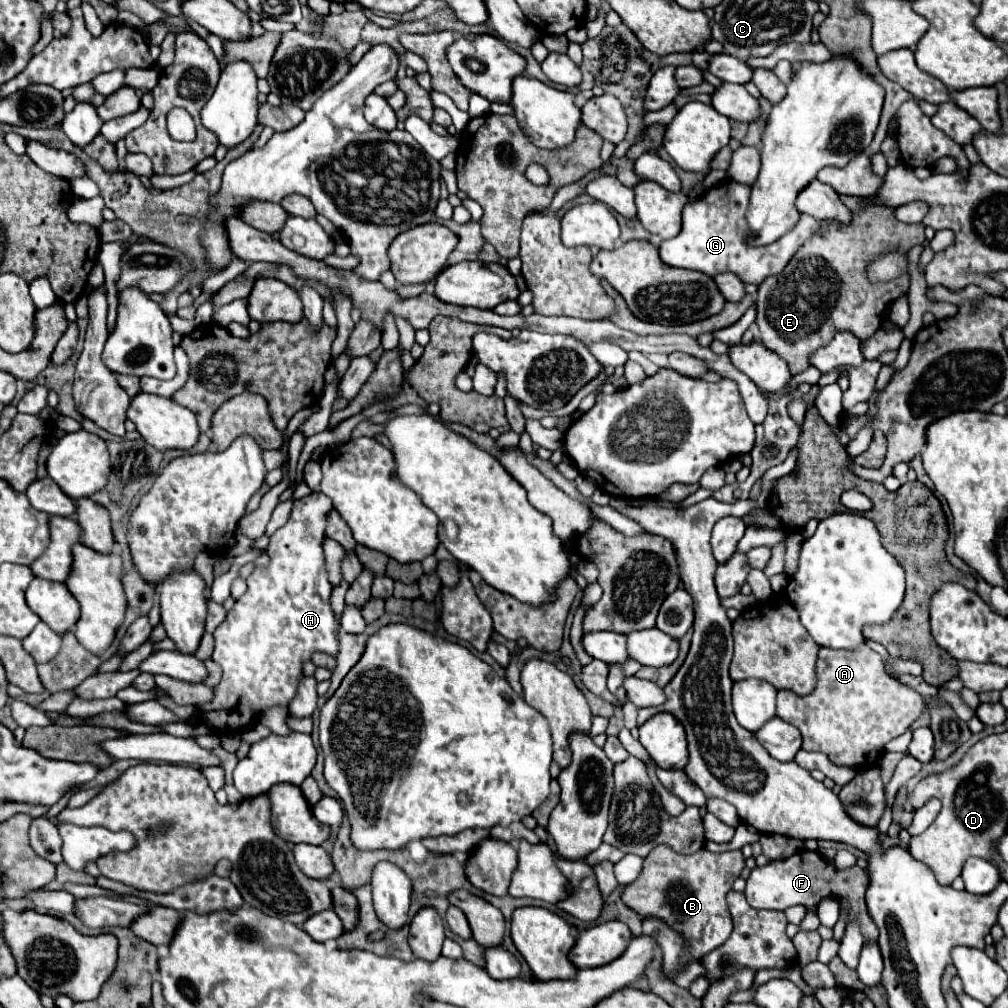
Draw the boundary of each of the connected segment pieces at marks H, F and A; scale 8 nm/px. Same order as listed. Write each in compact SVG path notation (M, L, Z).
M312 492L310 496L294 502L288 524L270 536L270 544L266 550L270 556L270 564L254 568L254 572L246 580L248 582L246 594L236 600L226 620L216 628L214 632L216 648L212 660L222 666L224 676L222 682L214 688L214 700L200 706L204 720L212 724L216 732L242 730L250 726L254 720L258 720L258 716L264 710L276 704L290 704L290 700L296 694L298 680L302 676L302 664L308 662L314 652L326 652L330 656L336 656L336 650L340 648L338 642L340 624L336 622L328 602L332 584L328 582L322 552L322 544L326 538L324 532L326 518L332 512L332 508L334 508L332 500L322 492Z
M800 852L786 860L774 860L768 866L754 868L748 878L748 904L752 908L766 908L766 910L786 910L790 906L804 906L808 912L818 912L820 902L832 898L836 902L846 902L846 922L856 920L860 924L860 932L864 936L864 942L876 942L878 940L878 928L872 922L868 910L866 910L866 894L868 888L868 874L866 870L852 866L846 870L836 868L834 862L822 858L818 852Z
M860 646L854 650L820 648L814 690L804 698L796 698L796 694L792 692L778 692L776 698L776 716L800 730L804 740L802 748L824 752L834 764L854 768L864 764L876 764L878 758L884 754L884 746L890 740L902 736L922 710L926 710L924 700L914 690L892 680L884 670L882 658L868 646Z

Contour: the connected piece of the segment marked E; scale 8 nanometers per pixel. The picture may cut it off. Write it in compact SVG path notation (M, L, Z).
M840 196L840 200L852 210L852 226L840 226L836 222L822 222L820 228L814 232L814 236L804 242L804 246L790 258L786 268L780 274L774 274L766 278L758 286L758 316L756 324L760 330L760 338L764 346L776 354L780 354L782 360L788 362L790 372L796 376L802 370L808 368L808 354L812 350L818 350L820 346L826 346L832 340L832 334L836 330L852 330L860 340L866 340L872 336L880 326L884 312L890 302L902 296L902 292L908 292L910 276L904 274L896 280L890 280L886 284L872 284L866 276L866 266L872 262L872 258L878 258L886 252L894 250L910 250L916 244L924 244L924 226L922 224L904 224L894 218L894 208L878 206L874 202L868 202L870 198L852 198L852 196Z

